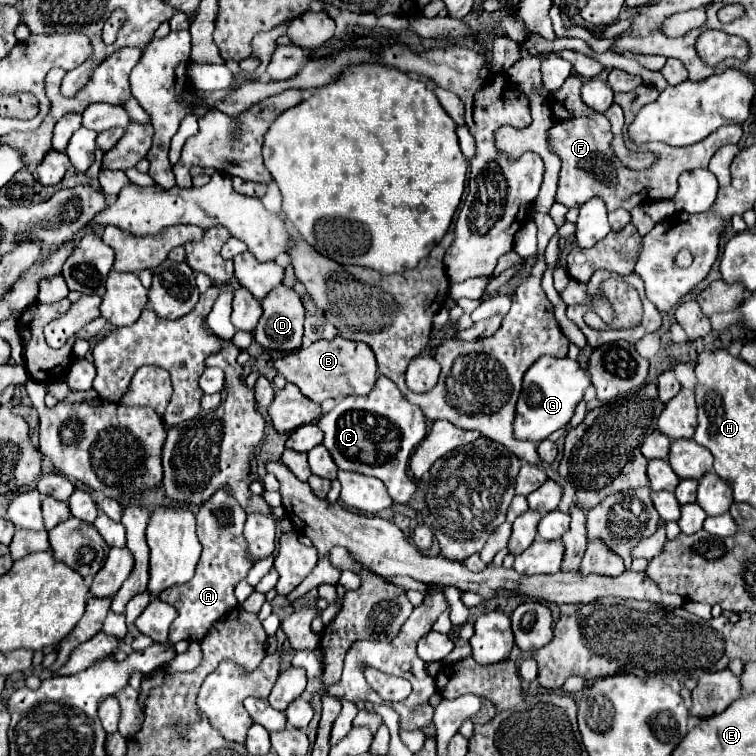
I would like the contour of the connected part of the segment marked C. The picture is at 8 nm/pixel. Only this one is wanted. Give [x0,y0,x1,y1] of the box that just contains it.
[317,377,425,503]

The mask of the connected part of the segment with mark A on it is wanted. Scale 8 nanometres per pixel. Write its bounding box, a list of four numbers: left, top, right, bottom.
[159,489,253,641]

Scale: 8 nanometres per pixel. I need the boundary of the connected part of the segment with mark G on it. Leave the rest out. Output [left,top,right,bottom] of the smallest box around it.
[515,357,591,441]

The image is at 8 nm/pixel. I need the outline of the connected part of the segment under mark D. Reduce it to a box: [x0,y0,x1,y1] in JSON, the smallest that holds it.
[255,285,305,351]

